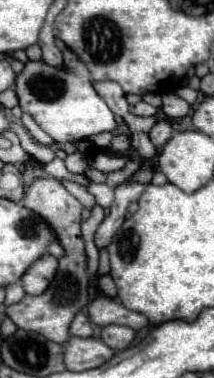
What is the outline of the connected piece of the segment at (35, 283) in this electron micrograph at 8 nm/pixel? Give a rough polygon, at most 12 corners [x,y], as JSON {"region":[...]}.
{"region":[[43,254],[21,276],[27,294],[43,294],[57,258]]}

